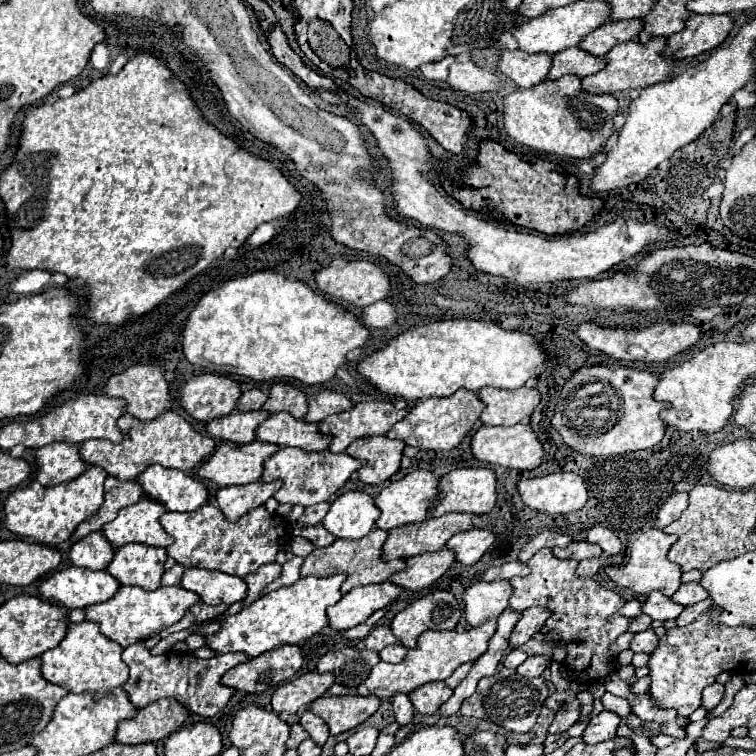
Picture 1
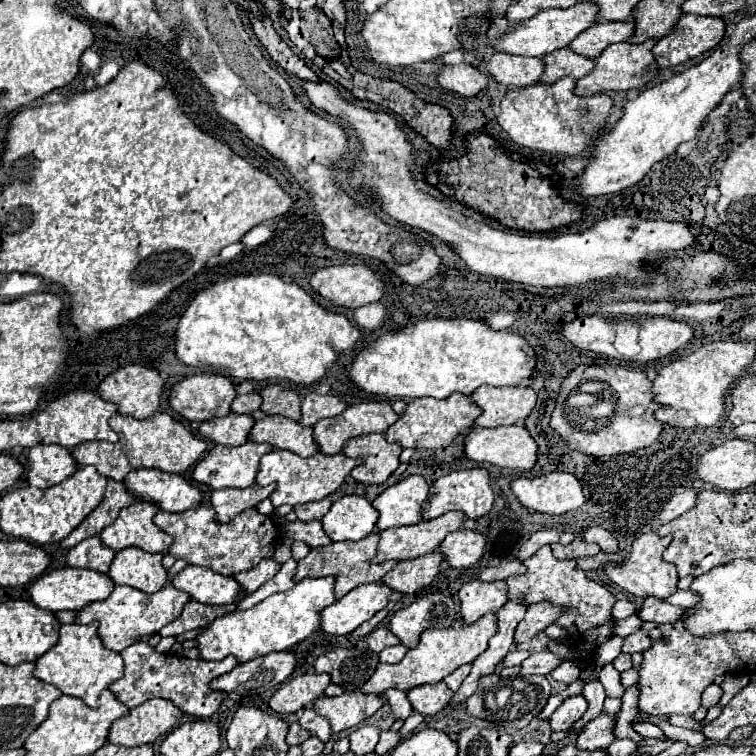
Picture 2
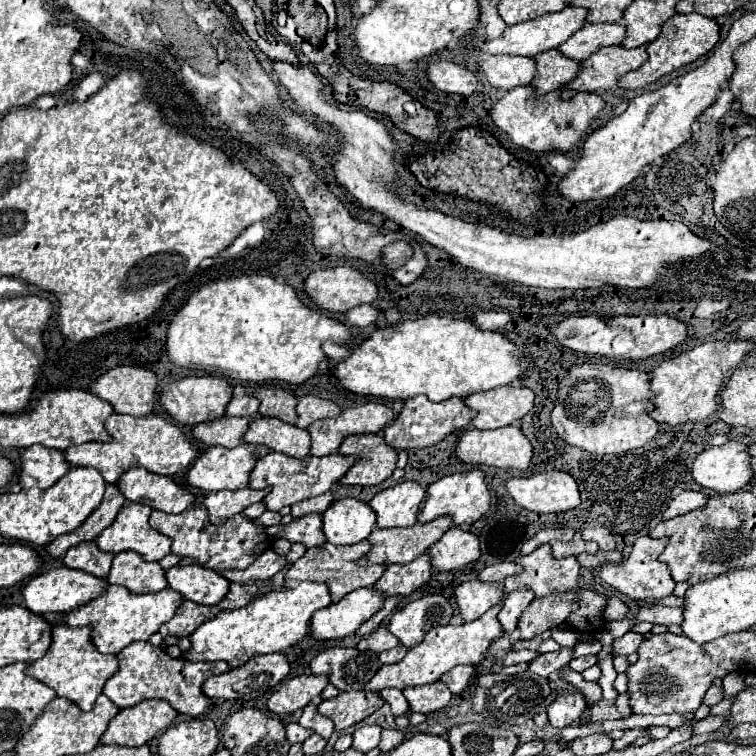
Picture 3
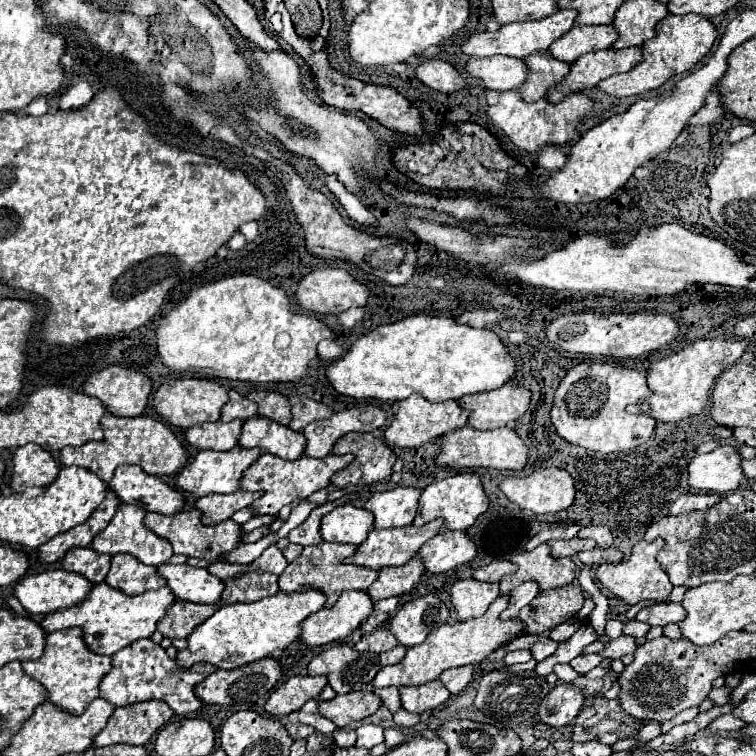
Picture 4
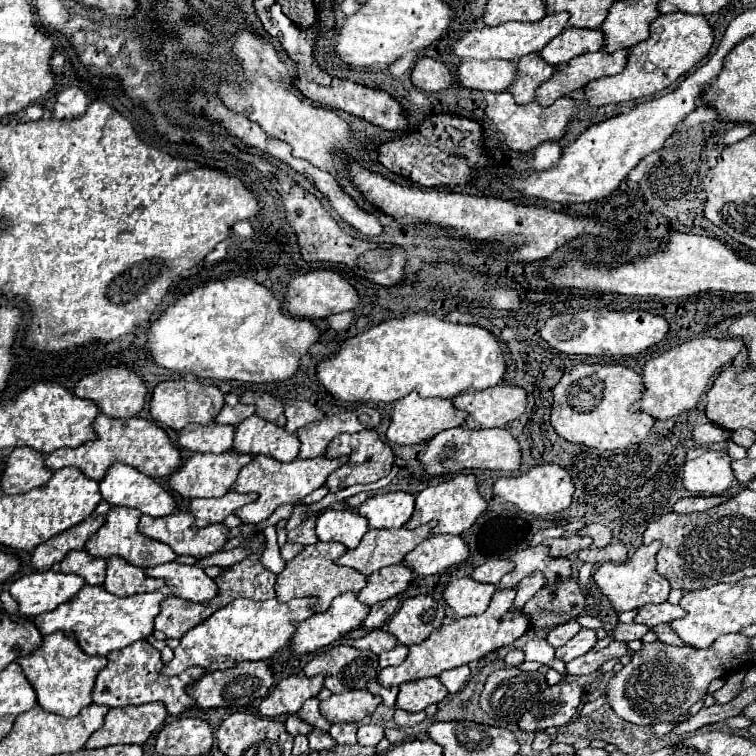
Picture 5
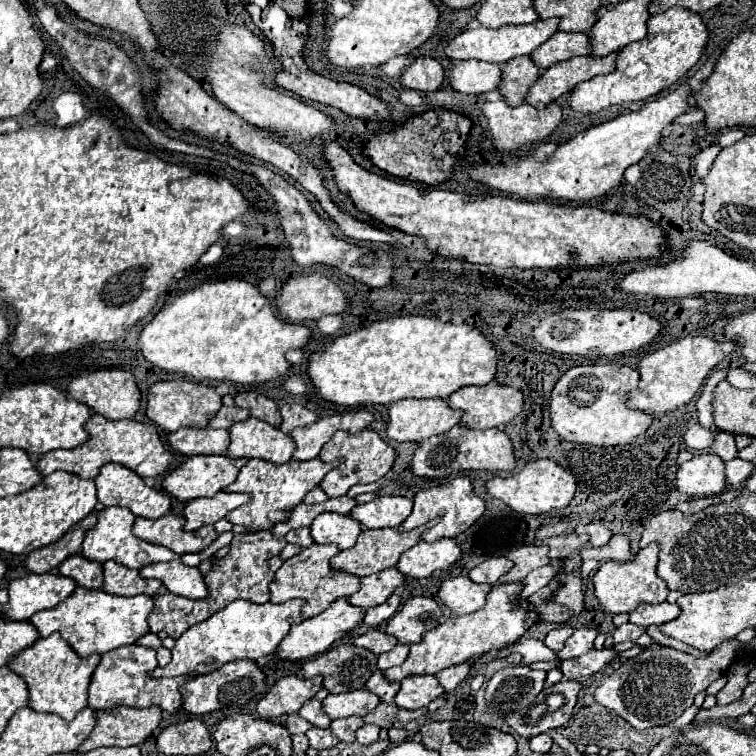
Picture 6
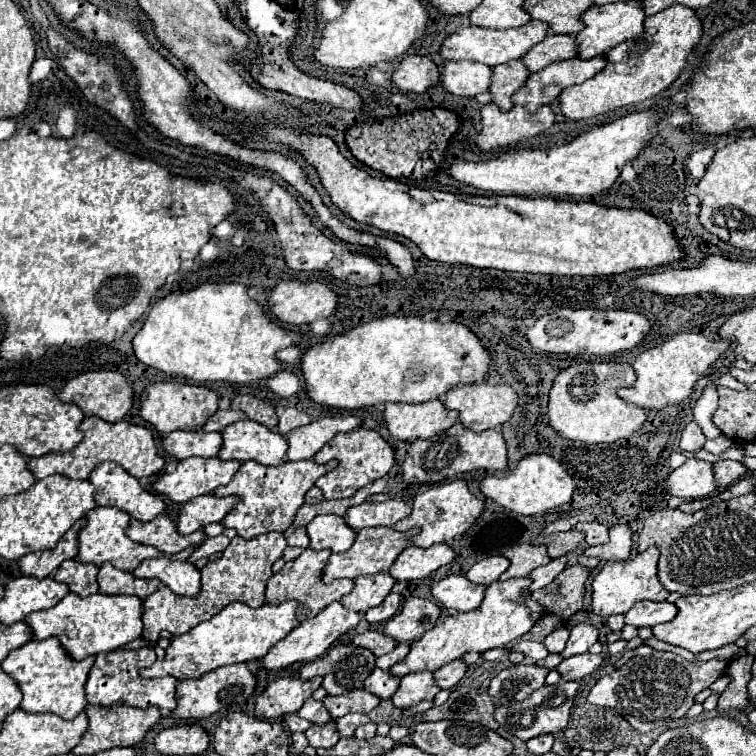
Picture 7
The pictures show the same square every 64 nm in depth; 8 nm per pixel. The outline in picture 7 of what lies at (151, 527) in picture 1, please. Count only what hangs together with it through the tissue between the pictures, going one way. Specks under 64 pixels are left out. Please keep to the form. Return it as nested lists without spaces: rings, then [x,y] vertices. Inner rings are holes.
[[[98,506],[98,508],[90,510],[84,516],[84,520],[86,520],[86,526],[80,528],[80,532],[78,532],[78,554],[74,558],[78,562],[90,562],[90,564],[96,564],[96,566],[110,562],[118,570],[132,572],[142,560],[162,556],[162,552],[158,552],[156,548],[136,544],[126,536],[126,528],[128,528],[128,522],[130,522],[130,516],[126,512],[120,512],[112,506],[108,506],[108,508]]]

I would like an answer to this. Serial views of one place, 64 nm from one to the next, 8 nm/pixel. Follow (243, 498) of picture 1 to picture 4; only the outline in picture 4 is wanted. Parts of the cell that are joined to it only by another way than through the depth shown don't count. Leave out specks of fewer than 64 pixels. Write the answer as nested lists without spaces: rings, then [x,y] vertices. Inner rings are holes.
[[[236,490],[232,494],[212,494],[196,500],[196,510],[202,512],[202,524],[214,526],[222,520],[228,520],[234,512],[250,506],[254,500],[258,500],[260,492],[244,492]]]

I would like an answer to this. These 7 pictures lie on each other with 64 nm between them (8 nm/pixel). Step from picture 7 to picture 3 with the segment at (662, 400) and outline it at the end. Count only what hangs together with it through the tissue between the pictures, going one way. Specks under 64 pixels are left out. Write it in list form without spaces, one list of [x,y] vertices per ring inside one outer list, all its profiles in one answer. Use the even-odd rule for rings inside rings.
[[[750,340],[704,342],[704,344],[694,346],[688,352],[682,352],[676,358],[664,360],[660,366],[652,370],[650,402],[656,406],[656,412],[650,412],[650,416],[660,424],[664,422],[672,426],[710,418],[718,406],[716,396],[720,392],[720,386],[728,380],[728,374],[736,366],[740,366],[742,358],[748,354],[750,348],[752,348]]]

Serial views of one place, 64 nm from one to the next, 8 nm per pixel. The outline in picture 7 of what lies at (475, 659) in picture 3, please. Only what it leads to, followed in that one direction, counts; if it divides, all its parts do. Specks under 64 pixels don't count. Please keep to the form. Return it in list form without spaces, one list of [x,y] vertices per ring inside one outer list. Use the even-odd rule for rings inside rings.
[[[524,576],[524,578],[506,580],[506,582],[498,580],[498,584],[490,584],[484,592],[484,600],[482,600],[480,608],[466,612],[466,614],[454,614],[454,616],[448,616],[446,620],[438,622],[432,630],[424,632],[424,636],[420,640],[410,644],[408,656],[400,664],[392,666],[390,672],[398,678],[406,676],[408,672],[420,672],[420,670],[434,672],[440,666],[444,666],[456,658],[462,658],[468,652],[486,652],[490,648],[504,648],[512,640],[524,636],[526,632],[530,632],[530,628],[542,616],[540,604],[536,604],[530,598],[530,592],[528,592],[530,580],[532,578]]]

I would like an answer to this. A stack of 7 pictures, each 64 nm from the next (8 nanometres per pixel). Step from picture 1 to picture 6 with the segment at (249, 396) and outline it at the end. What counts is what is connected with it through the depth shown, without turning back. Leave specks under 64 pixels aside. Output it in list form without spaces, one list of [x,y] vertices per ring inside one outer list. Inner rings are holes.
[[[222,406],[218,414],[210,420],[208,428],[230,428],[234,422],[240,422],[244,418],[250,418],[250,412],[246,408],[236,408],[236,406]]]

